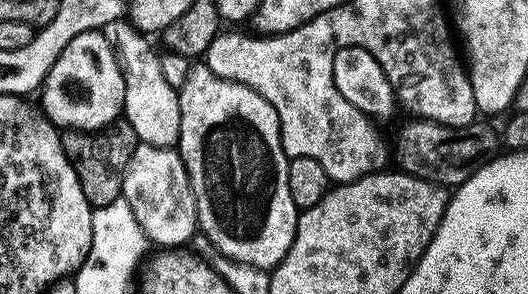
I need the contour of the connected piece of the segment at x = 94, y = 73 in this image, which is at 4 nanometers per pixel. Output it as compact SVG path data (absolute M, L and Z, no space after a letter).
M93 31L83 33L74 39L58 55L54 67L44 76L44 83L39 90L38 98L44 104L44 113L53 126L70 129L102 129L110 122L117 120L124 111L124 71L120 67L120 62L116 56L113 42L104 38L103 32Z

